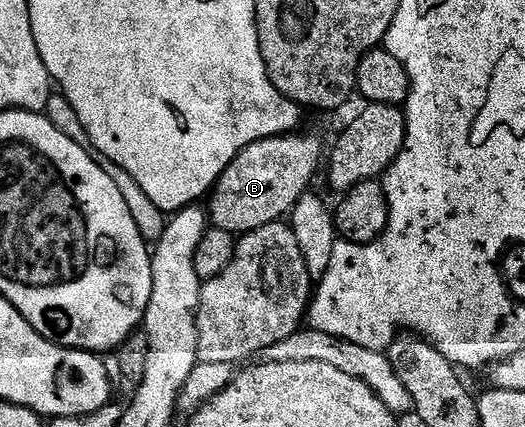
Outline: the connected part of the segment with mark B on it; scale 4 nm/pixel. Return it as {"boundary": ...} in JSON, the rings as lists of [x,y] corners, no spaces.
{"boundary":[[[290,133],[287,135],[273,135],[270,139],[260,139],[235,157],[231,165],[217,179],[211,194],[207,199],[207,219],[212,226],[231,233],[234,237],[246,235],[249,231],[263,229],[263,225],[282,222],[293,210],[293,206],[304,193],[313,187],[313,178],[317,170],[323,167],[323,151],[321,155],[321,139],[317,135],[301,135]]]}

